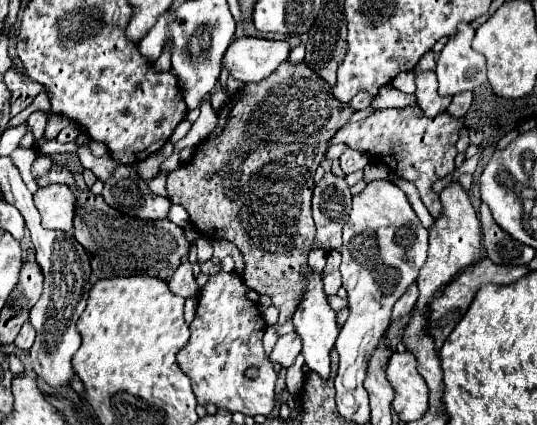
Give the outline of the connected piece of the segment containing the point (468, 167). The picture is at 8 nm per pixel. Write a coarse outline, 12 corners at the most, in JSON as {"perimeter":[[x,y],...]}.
{"perimeter":[[482,149],[453,173],[453,181],[461,174],[473,174],[478,165]]}

